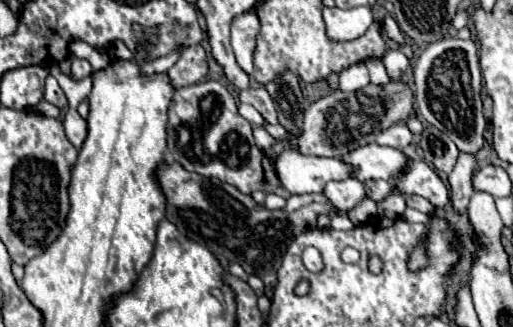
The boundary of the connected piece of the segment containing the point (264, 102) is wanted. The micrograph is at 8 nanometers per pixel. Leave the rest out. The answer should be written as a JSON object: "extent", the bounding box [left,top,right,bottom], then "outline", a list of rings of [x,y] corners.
{"extent":[239,87,277,123],"outline":[[[265,87],[245,89],[245,91],[239,93],[239,99],[241,99],[243,103],[253,105],[253,107],[263,115],[263,119],[265,119],[267,123],[277,123],[277,111],[275,111],[273,101],[271,101],[271,97],[269,97],[269,93],[267,93]]]}

